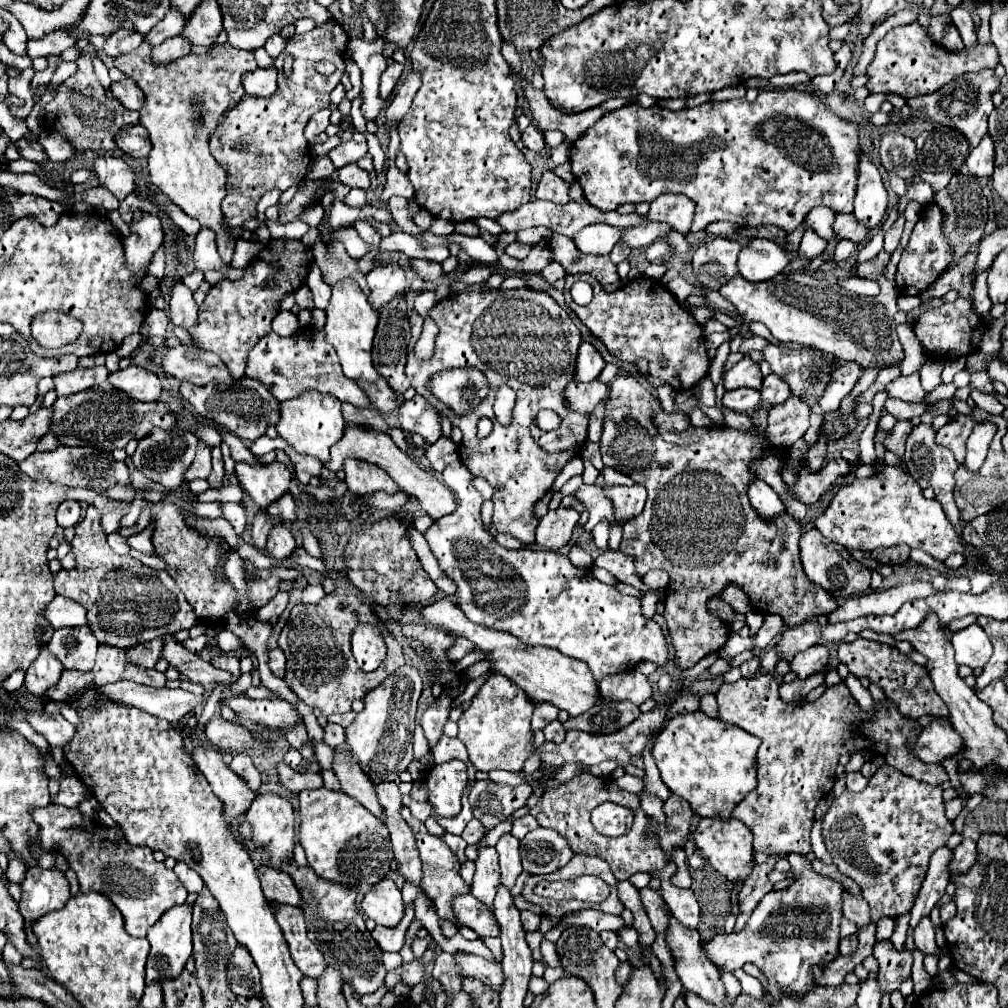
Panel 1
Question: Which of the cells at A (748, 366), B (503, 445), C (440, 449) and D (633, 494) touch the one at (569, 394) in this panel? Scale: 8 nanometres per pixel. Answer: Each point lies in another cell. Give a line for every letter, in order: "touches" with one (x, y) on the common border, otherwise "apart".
A: apart
B: touches (567, 405)
C: apart
D: apart

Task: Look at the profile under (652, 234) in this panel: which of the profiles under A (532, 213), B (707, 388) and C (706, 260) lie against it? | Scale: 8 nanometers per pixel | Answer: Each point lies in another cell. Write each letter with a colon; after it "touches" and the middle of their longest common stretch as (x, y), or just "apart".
A: touches (635, 225)
B: apart
C: apart

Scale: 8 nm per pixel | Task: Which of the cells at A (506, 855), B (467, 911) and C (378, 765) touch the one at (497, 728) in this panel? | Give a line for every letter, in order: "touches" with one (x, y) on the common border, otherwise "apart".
A: apart
B: apart
C: apart

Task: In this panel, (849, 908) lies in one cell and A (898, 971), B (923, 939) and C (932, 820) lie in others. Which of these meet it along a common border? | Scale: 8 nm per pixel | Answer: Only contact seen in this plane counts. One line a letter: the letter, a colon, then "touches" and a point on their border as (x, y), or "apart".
A: apart
B: apart
C: touches (869, 911)

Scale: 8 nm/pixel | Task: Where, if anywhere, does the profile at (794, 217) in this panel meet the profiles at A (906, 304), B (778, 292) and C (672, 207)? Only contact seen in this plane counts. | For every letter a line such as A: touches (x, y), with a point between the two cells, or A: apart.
A: apart
B: apart
C: touches (686, 197)

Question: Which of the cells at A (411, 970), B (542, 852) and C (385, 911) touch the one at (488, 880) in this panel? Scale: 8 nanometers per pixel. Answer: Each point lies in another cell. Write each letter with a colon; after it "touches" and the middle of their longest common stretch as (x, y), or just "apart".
A: apart
B: apart
C: apart

